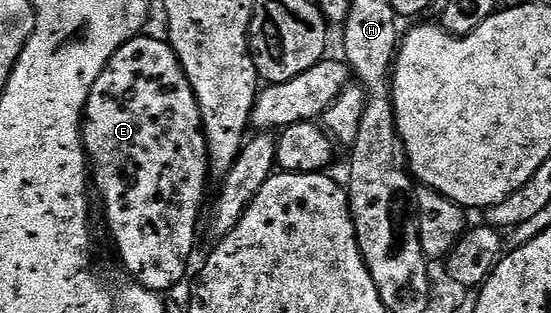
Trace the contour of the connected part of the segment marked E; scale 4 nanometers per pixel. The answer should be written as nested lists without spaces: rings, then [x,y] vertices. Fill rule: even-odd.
[[[141,36],[132,38],[106,64],[102,76],[94,80],[94,88],[90,88],[90,96],[86,100],[84,121],[82,123],[82,137],[84,152],[90,163],[90,178],[100,189],[100,198],[104,201],[104,214],[108,217],[108,230],[116,241],[116,250],[120,253],[120,262],[128,269],[128,274],[137,286],[144,286],[153,290],[155,294],[163,295],[175,288],[188,273],[188,257],[196,246],[196,221],[200,218],[200,205],[204,202],[204,185],[210,182],[210,167],[208,165],[208,145],[205,144],[204,130],[200,126],[200,113],[194,92],[190,88],[190,80],[186,80],[186,72],[178,60],[178,56],[163,37],[148,38]]]

